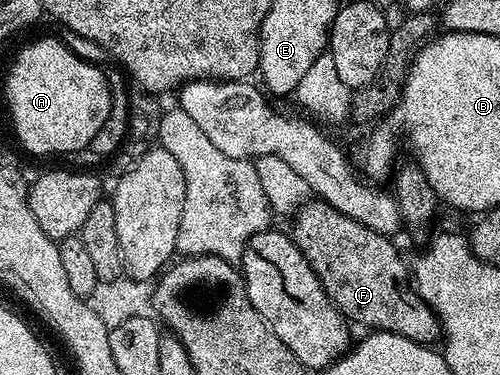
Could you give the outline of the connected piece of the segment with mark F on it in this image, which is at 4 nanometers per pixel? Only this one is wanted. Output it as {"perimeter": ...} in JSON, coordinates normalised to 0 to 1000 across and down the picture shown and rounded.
{"perimeter":[[[642,531],[614,533],[586,571],[584,587],[592,659],[612,683],[624,723],[632,723],[640,755],[650,765],[656,797],[682,829],[694,859],[710,869],[734,867],[730,875],[740,883],[808,893],[808,904],[824,904],[842,920],[866,923],[868,907],[884,899],[874,840],[836,789],[836,773],[824,757],[822,709],[804,688],[802,669],[786,653],[790,645],[782,635],[762,632],[752,616],[728,605],[728,595],[700,584]]]}

